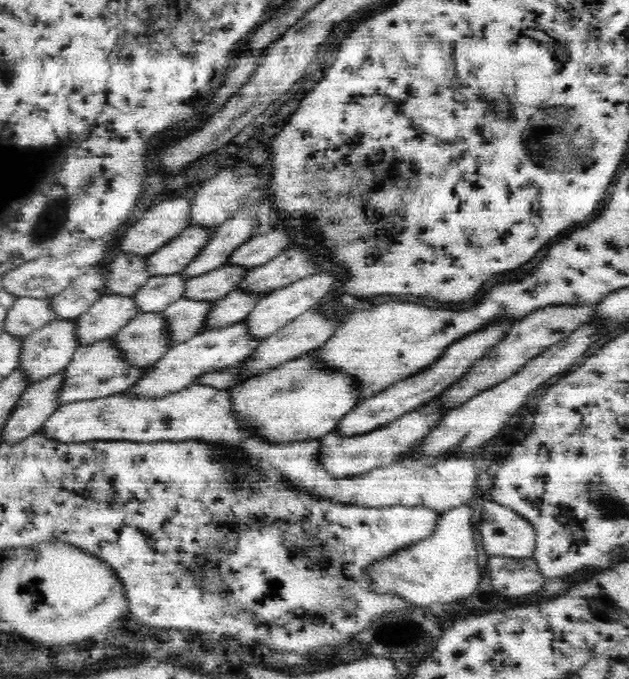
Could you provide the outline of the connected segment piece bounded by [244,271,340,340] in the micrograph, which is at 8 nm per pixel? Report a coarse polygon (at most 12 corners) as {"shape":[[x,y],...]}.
{"shape":[[320,271],[270,292],[244,319],[264,340],[320,302],[340,279]]}

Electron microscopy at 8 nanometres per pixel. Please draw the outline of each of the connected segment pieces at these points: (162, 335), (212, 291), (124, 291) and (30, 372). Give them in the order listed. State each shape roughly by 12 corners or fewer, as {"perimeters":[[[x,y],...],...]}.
{"perimeters":[[[162,312],[138,314],[114,336],[128,363],[148,367],[166,350]],[[226,264],[187,280],[184,296],[218,301],[248,268]],[[117,252],[106,294],[134,295],[151,278],[149,256]],[[58,318],[22,340],[30,384],[68,366],[76,320]]]}

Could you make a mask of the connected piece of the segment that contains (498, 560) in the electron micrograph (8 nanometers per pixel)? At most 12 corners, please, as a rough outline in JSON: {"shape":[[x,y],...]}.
{"shape":[[533,557],[486,561],[496,592],[528,596],[544,586]]}

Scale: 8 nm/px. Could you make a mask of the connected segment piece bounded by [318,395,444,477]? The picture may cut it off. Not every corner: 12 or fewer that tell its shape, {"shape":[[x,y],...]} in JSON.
{"shape":[[438,395],[376,430],[320,438],[328,475],[390,467],[443,415]]}

